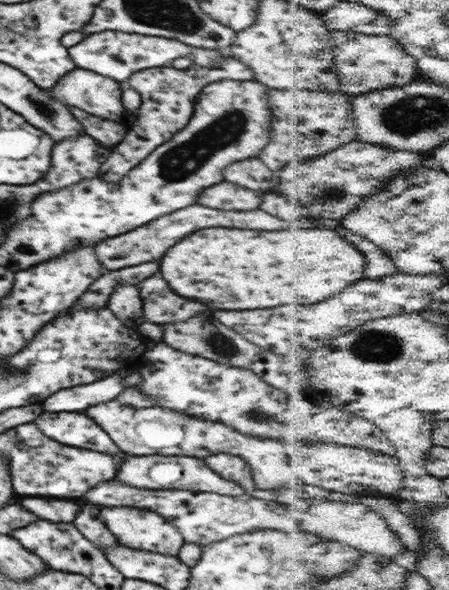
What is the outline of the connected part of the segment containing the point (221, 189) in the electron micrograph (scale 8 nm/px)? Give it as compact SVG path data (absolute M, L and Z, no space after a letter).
M222 182L209 186L200 194L198 204L218 210L256 210L260 206L262 196L248 188L238 188L236 184Z

